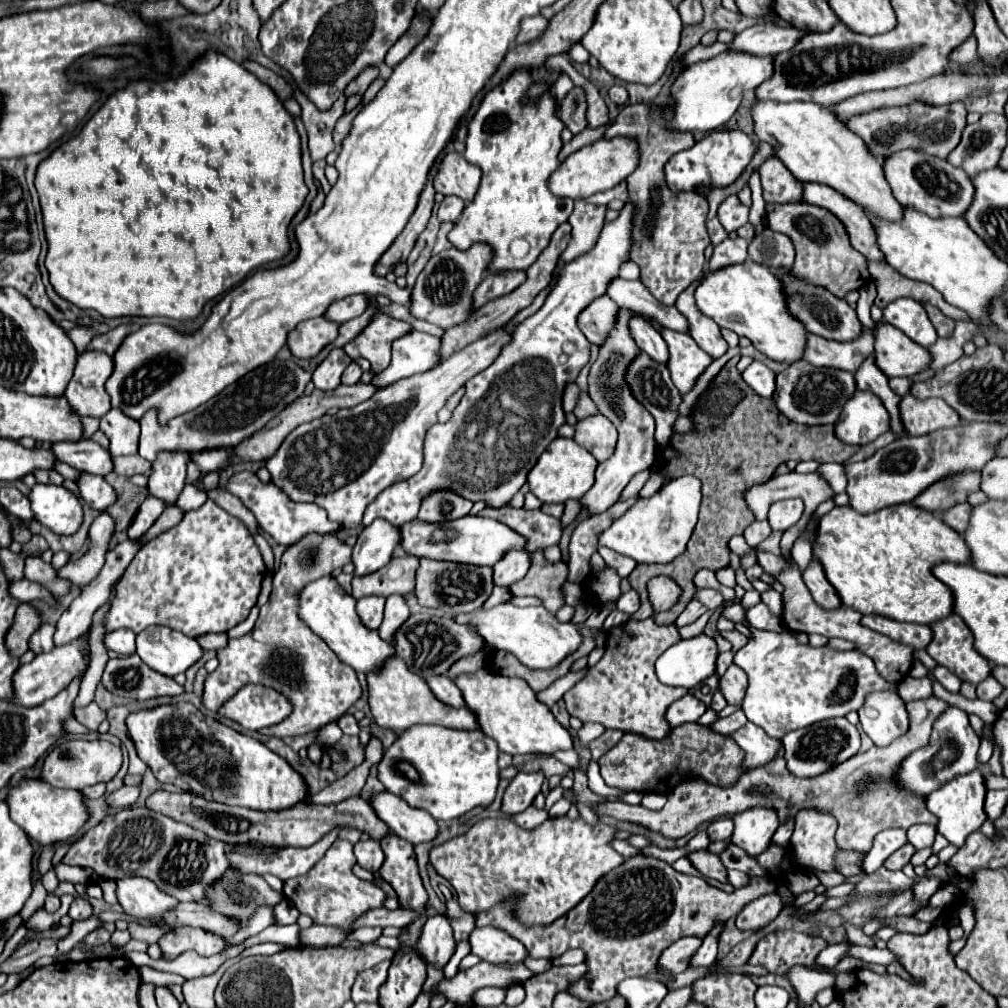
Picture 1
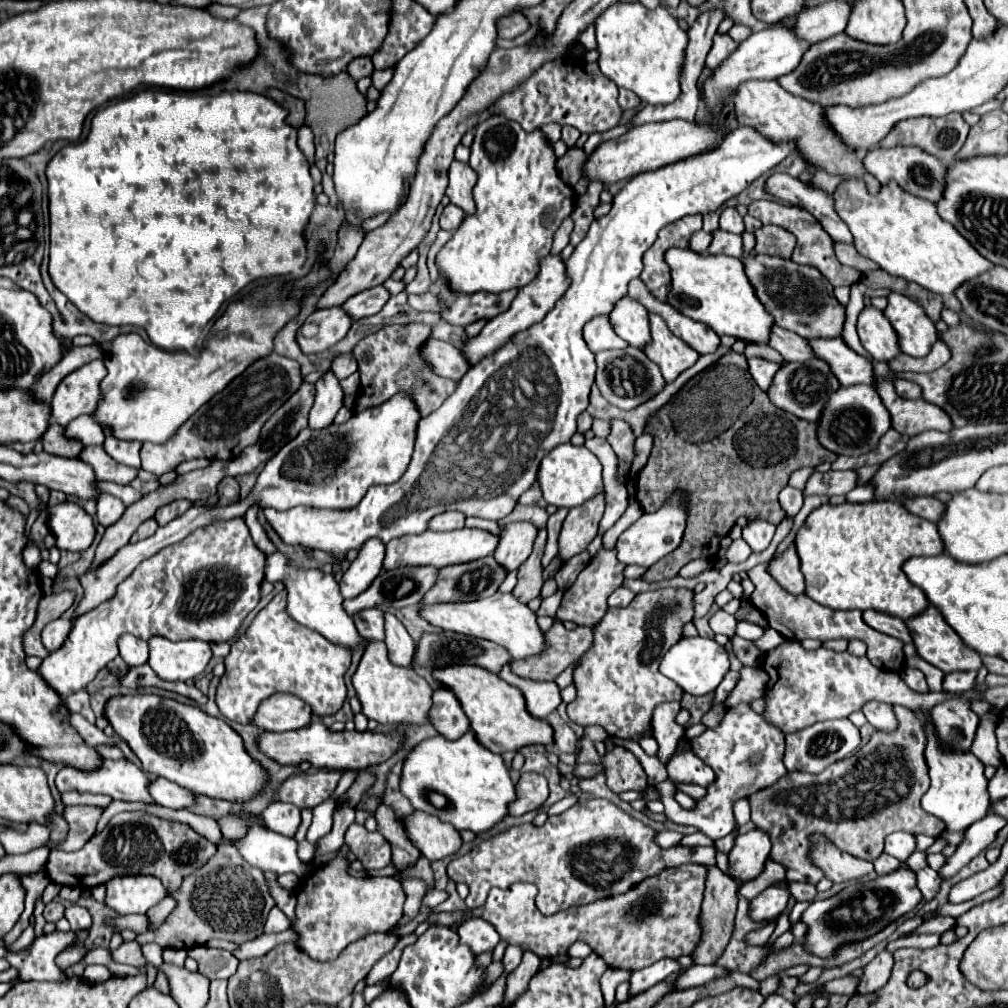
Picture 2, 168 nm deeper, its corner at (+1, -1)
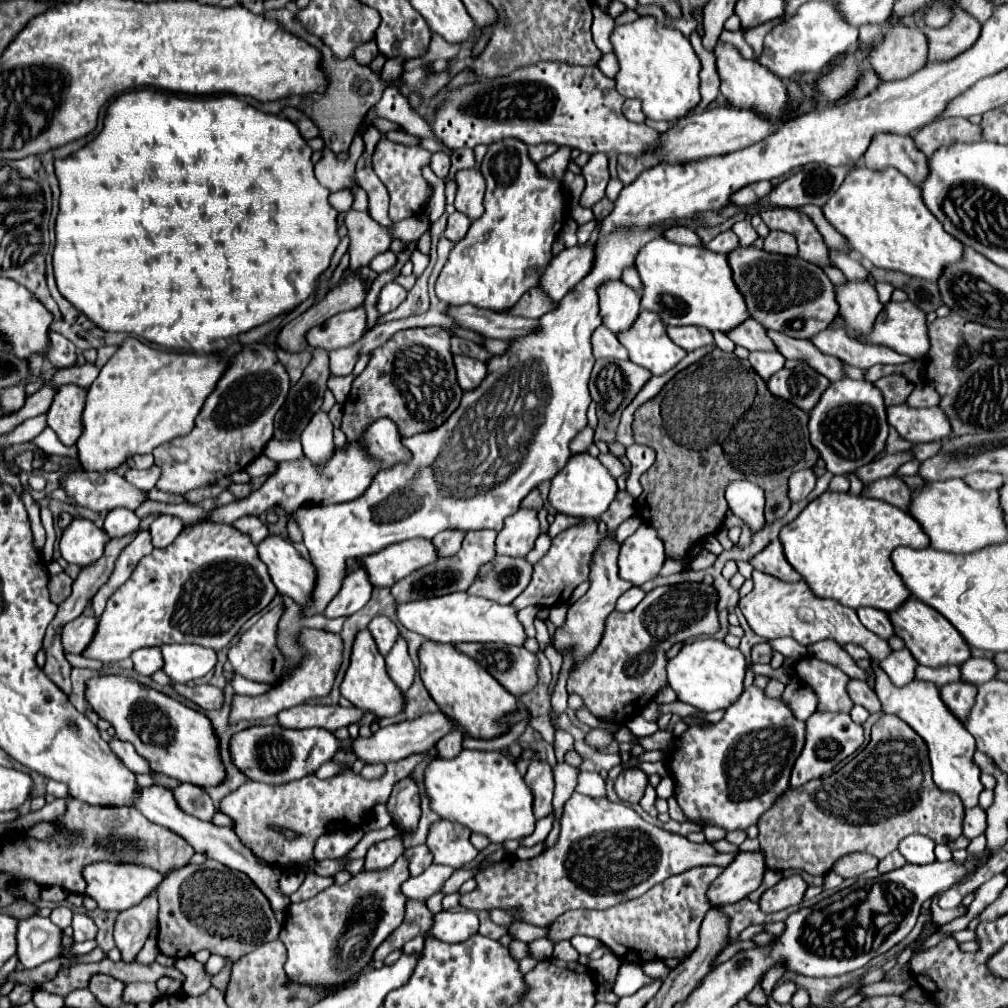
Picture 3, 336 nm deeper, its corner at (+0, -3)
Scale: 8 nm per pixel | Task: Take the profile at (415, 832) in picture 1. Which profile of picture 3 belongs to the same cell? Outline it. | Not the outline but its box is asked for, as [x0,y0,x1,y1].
[427,820,477,868]

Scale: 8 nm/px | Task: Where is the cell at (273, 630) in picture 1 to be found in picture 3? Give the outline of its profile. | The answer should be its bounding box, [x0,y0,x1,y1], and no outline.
[227,604,343,722]

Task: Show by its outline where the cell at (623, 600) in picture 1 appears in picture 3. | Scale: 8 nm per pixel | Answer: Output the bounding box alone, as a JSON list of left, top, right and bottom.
[617,586,645,612]

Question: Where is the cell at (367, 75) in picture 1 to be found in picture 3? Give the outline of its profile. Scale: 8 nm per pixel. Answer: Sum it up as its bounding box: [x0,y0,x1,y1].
[353,42,379,66]

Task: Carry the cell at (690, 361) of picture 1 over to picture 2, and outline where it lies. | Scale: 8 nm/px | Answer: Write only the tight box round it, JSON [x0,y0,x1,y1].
[642,314,700,382]

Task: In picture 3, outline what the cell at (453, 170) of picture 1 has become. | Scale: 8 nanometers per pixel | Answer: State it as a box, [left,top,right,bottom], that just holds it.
[455,168,485,220]

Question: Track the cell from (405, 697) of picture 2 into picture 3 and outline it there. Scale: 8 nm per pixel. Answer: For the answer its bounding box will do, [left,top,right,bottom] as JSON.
[341,630,405,718]

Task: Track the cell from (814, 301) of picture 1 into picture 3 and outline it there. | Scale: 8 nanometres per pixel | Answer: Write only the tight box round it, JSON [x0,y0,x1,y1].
[729,246,839,340]

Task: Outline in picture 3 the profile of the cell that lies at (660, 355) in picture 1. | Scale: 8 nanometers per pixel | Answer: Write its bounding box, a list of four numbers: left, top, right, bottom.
[599,282,641,334]

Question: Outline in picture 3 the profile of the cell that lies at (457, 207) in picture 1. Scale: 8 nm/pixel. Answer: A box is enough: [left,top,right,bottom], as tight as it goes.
[445,212,471,242]

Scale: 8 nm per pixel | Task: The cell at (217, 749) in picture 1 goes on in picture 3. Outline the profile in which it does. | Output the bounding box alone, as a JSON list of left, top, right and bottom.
[87,676,227,788]

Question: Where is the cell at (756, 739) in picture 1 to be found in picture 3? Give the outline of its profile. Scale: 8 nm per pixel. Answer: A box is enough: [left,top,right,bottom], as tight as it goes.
[667,686,803,832]

